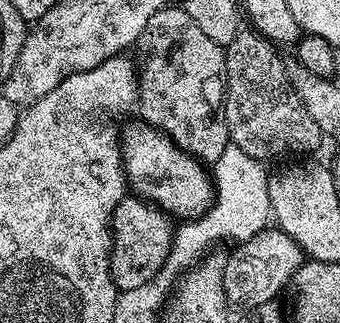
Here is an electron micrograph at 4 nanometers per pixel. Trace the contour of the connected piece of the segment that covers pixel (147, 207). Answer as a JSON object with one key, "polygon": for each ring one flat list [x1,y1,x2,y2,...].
{"polygon":[[126,194,119,202,119,206,115,206,111,227,111,278,118,293,136,290,139,286,151,282,151,278,155,278,155,274,163,270,163,262,167,262,167,254,173,241,174,221,157,205,142,200,136,194]]}

